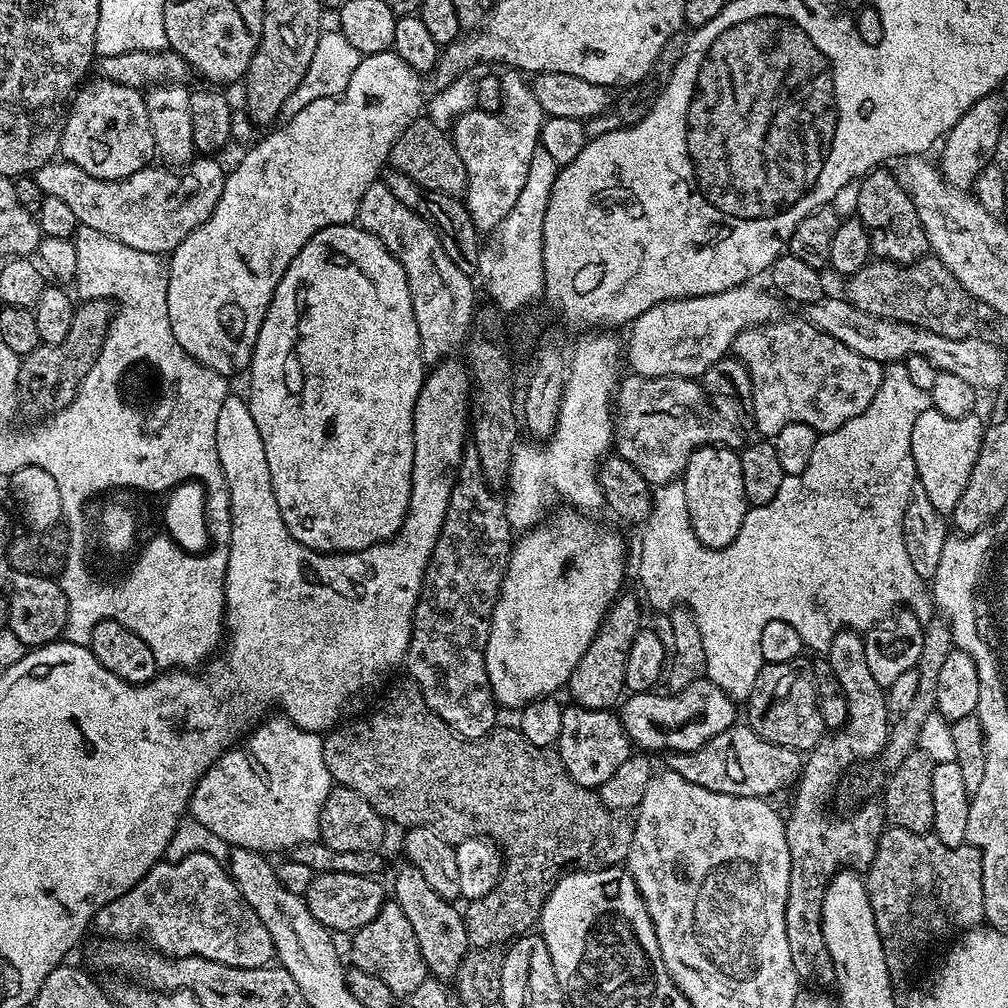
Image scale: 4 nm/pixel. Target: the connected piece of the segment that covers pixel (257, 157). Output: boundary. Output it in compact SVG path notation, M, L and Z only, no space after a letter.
M391 50L361 55L358 70L350 74L350 82L341 96L318 98L306 110L273 127L269 131L273 132L258 141L241 158L240 165L227 173L212 216L177 246L170 256L172 264L170 260L167 265L170 330L186 354L226 378L231 377L231 372L243 368L245 371L251 365L258 330L282 274L286 274L298 250L318 230L356 220L362 194L377 183L394 142L425 107L424 84L420 80L423 80L421 73L406 66Z

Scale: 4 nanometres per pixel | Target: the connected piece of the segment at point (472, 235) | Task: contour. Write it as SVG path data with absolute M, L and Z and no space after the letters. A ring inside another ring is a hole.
M395 170L385 171L382 183L388 187L390 194L394 194L394 198L398 198L398 202L402 202L402 206L414 210L414 214L418 214L432 227L434 234L438 234L438 242L441 244L442 250L454 262L454 266L458 266L458 270L472 274L479 269L482 247L480 238L482 236L471 220L463 199L447 196L438 190L426 190L422 186L418 186L418 182L414 182L414 178L406 178L406 174Z

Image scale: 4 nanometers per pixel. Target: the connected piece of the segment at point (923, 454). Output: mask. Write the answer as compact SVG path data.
M929 410L918 414L918 422L914 422L910 446L916 463L916 479L926 490L931 505L940 513L950 514L954 506L958 506L958 498L962 498L962 490L966 490L966 482L970 482L970 470L974 470L986 427L985 421L977 416L950 418Z

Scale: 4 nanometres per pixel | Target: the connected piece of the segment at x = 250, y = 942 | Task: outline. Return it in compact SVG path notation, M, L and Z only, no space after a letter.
M201 852L173 864L155 864L133 888L126 890L126 894L97 910L94 928L100 931L101 937L125 942L140 938L136 936L145 936L149 940L147 943L161 956L197 956L235 968L262 968L274 960L270 934L258 914L254 914L252 907L242 898L229 869L210 854Z

